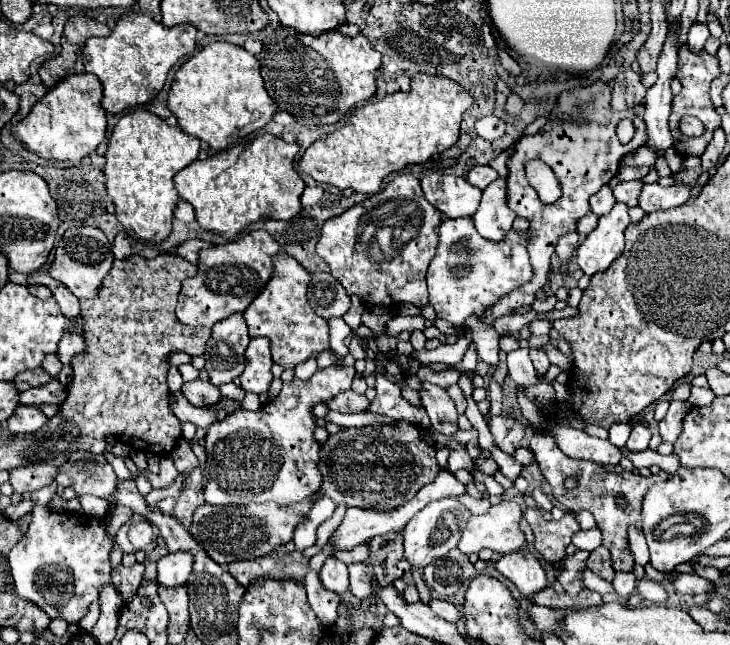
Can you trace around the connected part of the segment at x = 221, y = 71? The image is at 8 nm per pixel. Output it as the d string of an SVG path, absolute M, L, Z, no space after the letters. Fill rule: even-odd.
M228 42L208 44L176 72L168 108L186 134L208 142L212 150L226 150L234 142L262 130L276 112L260 76L260 62L244 48Z

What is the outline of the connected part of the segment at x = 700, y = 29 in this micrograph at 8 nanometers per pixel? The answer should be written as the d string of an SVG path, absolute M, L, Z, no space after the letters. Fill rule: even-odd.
M692 24L690 32L688 32L688 48L692 52L700 52L704 48L704 42L708 40L710 32L708 32L708 26L706 24Z

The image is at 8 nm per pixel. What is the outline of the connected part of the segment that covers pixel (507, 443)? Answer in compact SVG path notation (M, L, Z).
M490 416L488 420L488 428L494 436L494 442L498 444L498 448L510 456L514 456L524 432L526 432L526 426L520 422L520 420L514 420L514 418L504 418L504 416Z

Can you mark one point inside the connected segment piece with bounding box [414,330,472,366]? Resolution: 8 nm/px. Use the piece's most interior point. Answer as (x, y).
(449, 354)

